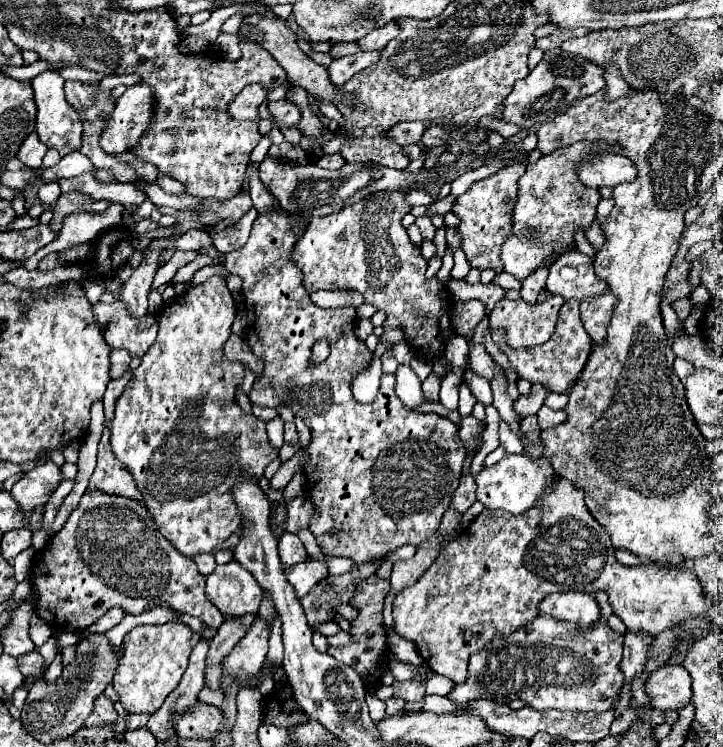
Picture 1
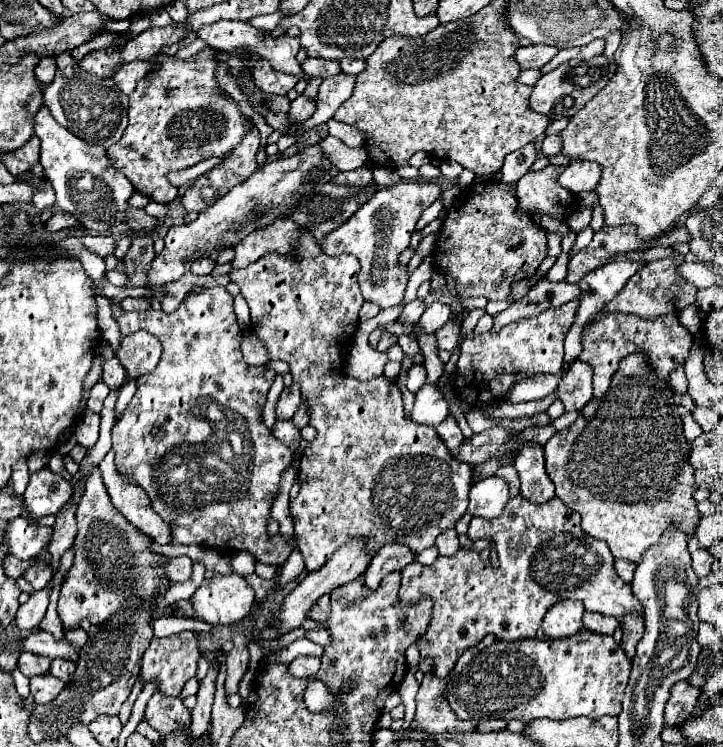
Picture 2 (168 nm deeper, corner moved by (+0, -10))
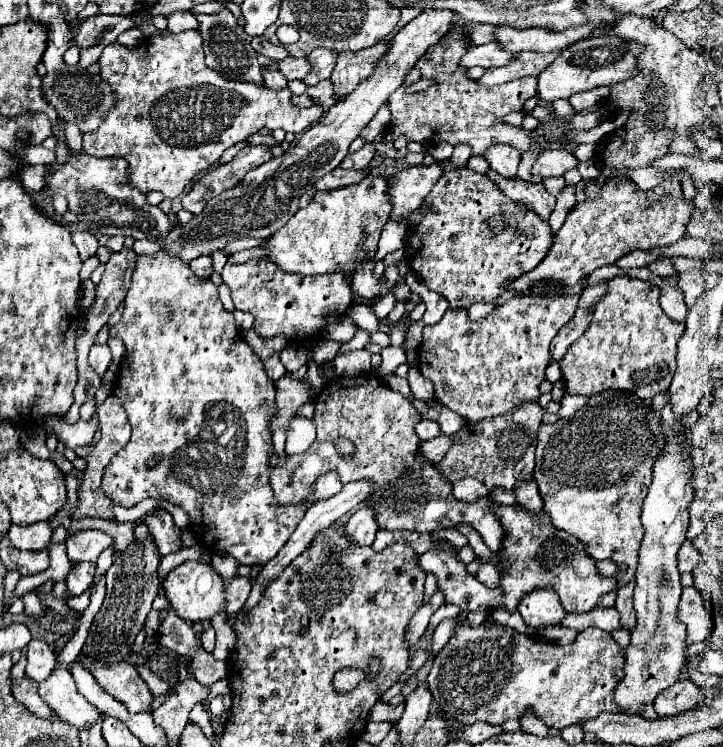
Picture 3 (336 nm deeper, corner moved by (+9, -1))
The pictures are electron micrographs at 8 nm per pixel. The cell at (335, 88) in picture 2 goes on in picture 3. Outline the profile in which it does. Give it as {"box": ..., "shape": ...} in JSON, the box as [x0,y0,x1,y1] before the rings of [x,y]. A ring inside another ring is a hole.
{"box":[83,30,323,199],"shape":[[[198,30],[153,35],[143,39],[135,49],[113,43],[103,49],[97,63],[101,67],[101,79],[107,81],[115,93],[115,109],[107,113],[95,133],[83,135],[83,153],[91,157],[127,159],[131,167],[131,183],[143,193],[161,191],[167,199],[179,197],[193,183],[196,175],[219,160],[225,149],[249,139],[259,129],[283,129],[297,135],[317,123],[323,115],[323,107],[319,105],[309,108],[294,106],[291,102],[292,93],[287,87],[273,91],[249,81],[227,81],[219,73],[211,71],[205,65],[203,39]]]}

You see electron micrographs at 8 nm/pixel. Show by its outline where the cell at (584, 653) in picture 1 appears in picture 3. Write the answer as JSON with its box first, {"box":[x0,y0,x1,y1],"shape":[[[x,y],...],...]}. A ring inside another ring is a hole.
{"box":[427,621,623,729],"shape":[[[463,621],[457,623],[451,639],[447,641],[447,645],[439,651],[439,655],[433,659],[433,667],[429,671],[429,677],[427,677],[427,685],[429,685],[429,691],[433,695],[433,699],[437,701],[437,705],[441,707],[443,715],[451,721],[457,721],[457,723],[465,723],[465,725],[473,725],[475,721],[483,721],[483,723],[489,723],[489,725],[503,725],[507,719],[521,719],[529,709],[533,711],[533,715],[537,719],[541,719],[547,727],[555,727],[555,729],[563,729],[567,725],[575,725],[575,723],[583,723],[587,719],[595,719],[599,713],[619,713],[619,705],[615,705],[615,699],[613,699],[613,691],[615,691],[615,685],[619,685],[619,681],[623,679],[623,655],[621,655],[621,649],[619,645],[615,643],[615,639],[607,633],[607,631],[601,631],[597,627],[589,627],[585,631],[581,631],[575,639],[575,643],[571,645],[555,645],[555,643],[547,643],[543,639],[535,639],[535,637],[527,637],[527,635],[521,635],[521,633],[515,633],[513,629],[507,629],[507,627],[501,627],[501,625],[491,625],[487,627],[485,623],[481,623],[479,627],[471,627],[471,625],[465,625]]]}

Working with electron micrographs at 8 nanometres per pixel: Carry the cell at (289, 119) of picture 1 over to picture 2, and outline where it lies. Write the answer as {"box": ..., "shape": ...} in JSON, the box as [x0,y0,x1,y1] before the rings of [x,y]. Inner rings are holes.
{"box":[288,96,316,122],"shape":[[[298,96],[298,98],[290,104],[288,116],[290,116],[292,122],[304,122],[304,120],[308,120],[308,118],[314,114],[314,110],[316,110],[316,104],[314,104],[312,100],[308,100],[308,98],[304,98],[304,96]]]}

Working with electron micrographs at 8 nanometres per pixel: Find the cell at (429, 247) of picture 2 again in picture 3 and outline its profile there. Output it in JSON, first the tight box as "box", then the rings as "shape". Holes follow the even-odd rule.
{"box":[380,264,398,297],"shape":[[[397,264],[388,266],[384,271],[384,277],[386,280],[385,287],[383,287],[380,291],[380,297],[384,296],[388,293],[388,291],[394,286],[395,282],[398,279],[398,268]]]}

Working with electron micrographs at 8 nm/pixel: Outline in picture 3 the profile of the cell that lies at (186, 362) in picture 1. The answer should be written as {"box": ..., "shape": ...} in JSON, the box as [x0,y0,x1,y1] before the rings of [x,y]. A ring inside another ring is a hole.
{"box":[101,249,343,565],"shape":[[[161,249],[155,255],[139,255],[137,257],[133,281],[131,281],[129,293],[127,293],[127,297],[125,297],[123,303],[125,303],[125,309],[123,309],[121,321],[115,327],[111,327],[111,331],[109,331],[111,337],[117,337],[117,339],[121,339],[127,345],[127,357],[123,357],[123,361],[119,365],[119,373],[117,373],[117,381],[115,381],[113,395],[119,397],[121,405],[125,407],[127,417],[129,417],[129,423],[133,427],[133,433],[131,433],[131,441],[109,461],[109,465],[107,465],[105,473],[103,473],[101,489],[105,491],[107,497],[111,497],[115,503],[119,503],[125,509],[137,505],[139,501],[143,501],[147,497],[153,497],[153,499],[159,499],[159,501],[163,501],[163,499],[165,501],[171,501],[171,503],[175,503],[175,505],[179,505],[179,507],[183,507],[187,511],[189,521],[199,529],[199,535],[203,535],[205,529],[209,529],[209,539],[201,539],[201,541],[205,541],[205,545],[211,545],[211,547],[207,547],[209,551],[227,553],[227,555],[235,557],[239,561],[239,565],[257,565],[257,563],[265,565],[287,543],[287,539],[295,531],[297,523],[303,519],[303,515],[307,513],[307,509],[313,503],[323,501],[323,499],[331,499],[331,497],[335,497],[341,491],[343,485],[341,485],[337,473],[329,471],[323,477],[319,477],[315,481],[315,485],[313,485],[311,497],[307,497],[307,501],[303,501],[301,505],[279,505],[275,501],[273,489],[269,485],[269,455],[273,451],[269,421],[273,419],[273,415],[277,415],[277,407],[275,407],[276,387],[273,381],[267,377],[265,367],[263,367],[263,361],[241,339],[241,333],[239,333],[239,329],[235,325],[235,319],[233,319],[233,313],[229,313],[229,311],[223,309],[223,305],[219,301],[219,295],[217,295],[217,285],[213,285],[213,281],[209,281],[209,279],[203,281],[203,279],[199,279],[195,275],[189,275],[189,265],[187,263],[183,263],[181,259],[175,259],[175,257],[167,255],[167,251]],[[151,457],[161,457],[161,461],[153,469],[147,467],[147,461]]]}

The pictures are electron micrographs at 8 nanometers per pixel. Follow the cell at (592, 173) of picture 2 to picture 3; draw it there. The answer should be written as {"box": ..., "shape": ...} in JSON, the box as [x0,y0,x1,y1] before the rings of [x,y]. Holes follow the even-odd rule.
{"box":[531,149,579,177],"shape":[[[547,149],[541,151],[537,161],[531,167],[531,175],[541,175],[541,177],[553,177],[553,175],[563,175],[565,171],[577,167],[579,161],[565,149]]]}

